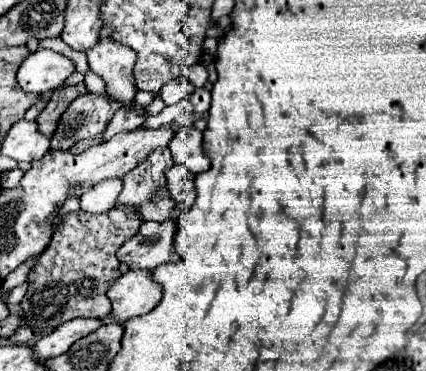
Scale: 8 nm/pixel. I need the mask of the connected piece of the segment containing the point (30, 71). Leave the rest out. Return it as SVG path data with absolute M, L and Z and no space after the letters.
M36 50L22 62L18 70L18 84L24 92L42 94L62 86L74 70L76 66L68 56L52 50Z

